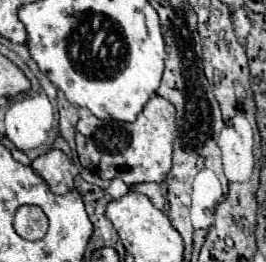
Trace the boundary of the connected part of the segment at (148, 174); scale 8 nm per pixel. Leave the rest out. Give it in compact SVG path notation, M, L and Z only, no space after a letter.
M153 95L133 123L105 121L85 113L77 123L77 153L81 165L101 179L109 181L113 177L119 177L127 185L149 181L161 183L171 169L171 151L175 137L175 107L167 99Z

